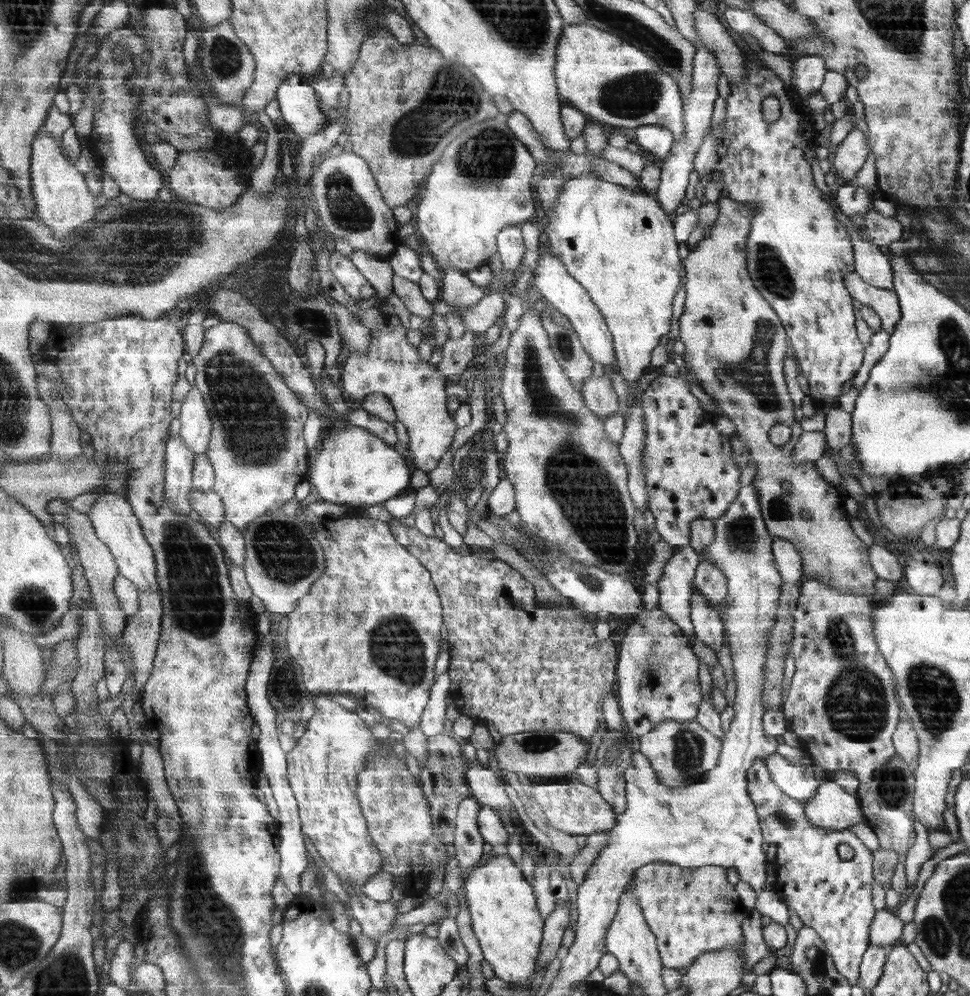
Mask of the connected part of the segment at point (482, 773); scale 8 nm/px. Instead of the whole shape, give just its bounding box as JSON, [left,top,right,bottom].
[466,759,514,810]

